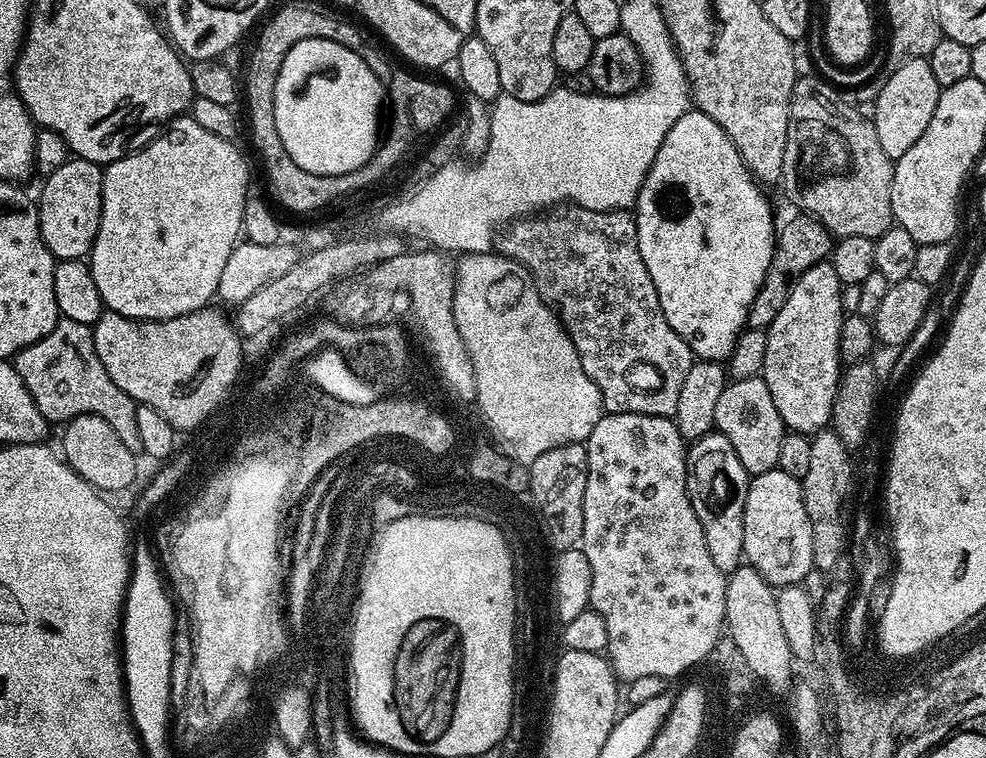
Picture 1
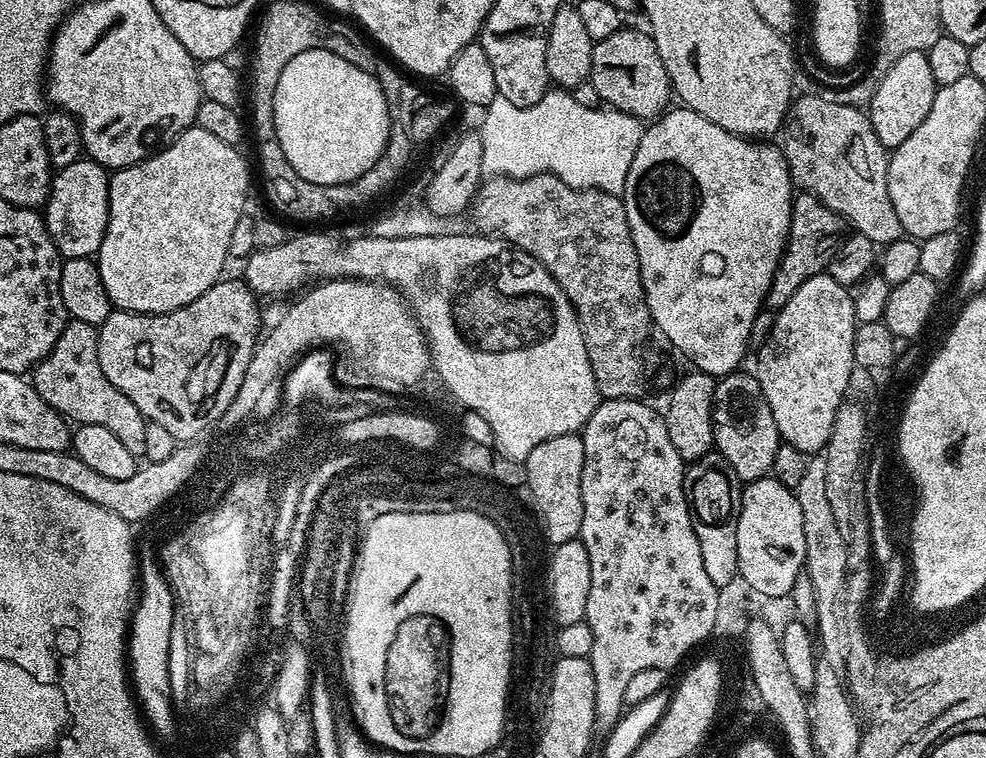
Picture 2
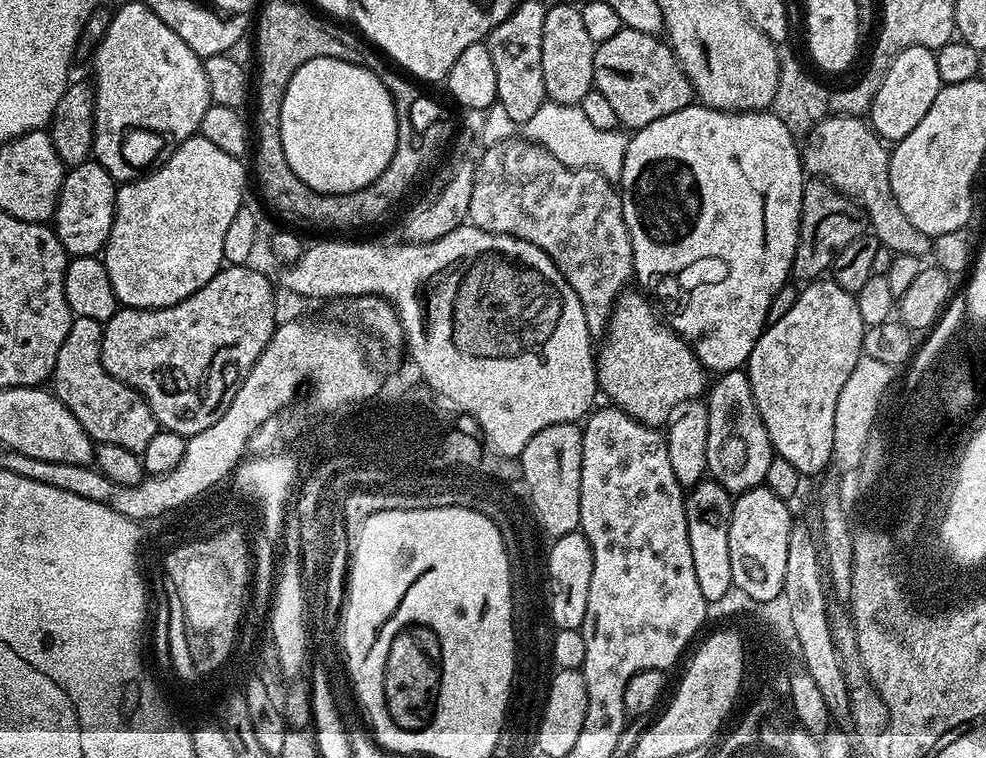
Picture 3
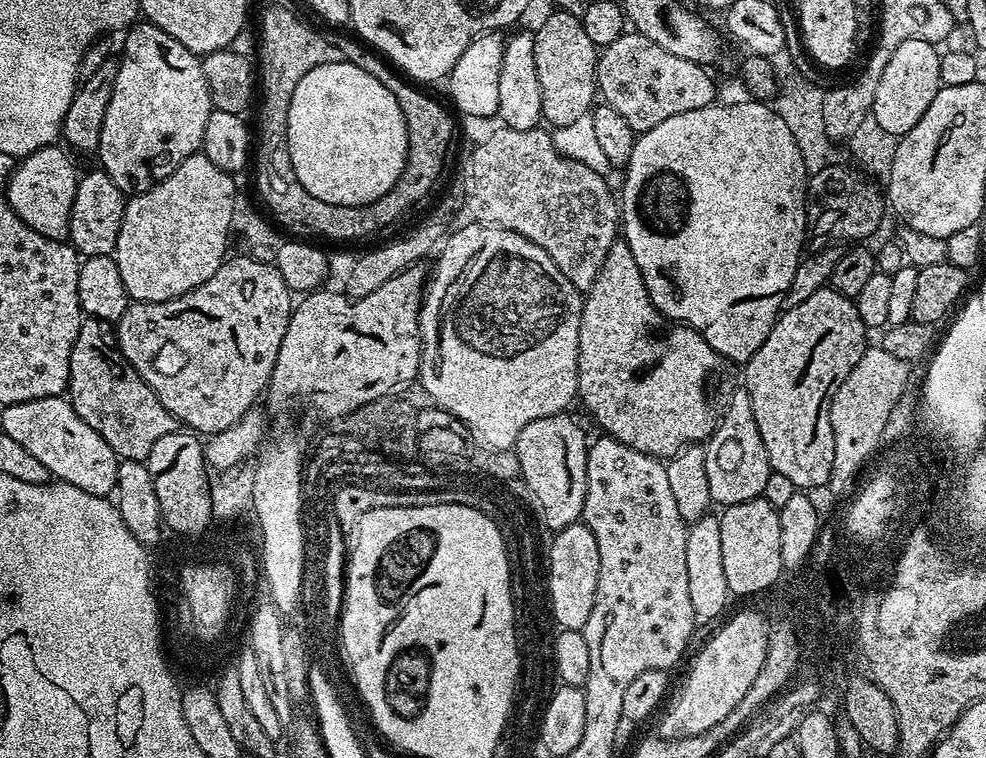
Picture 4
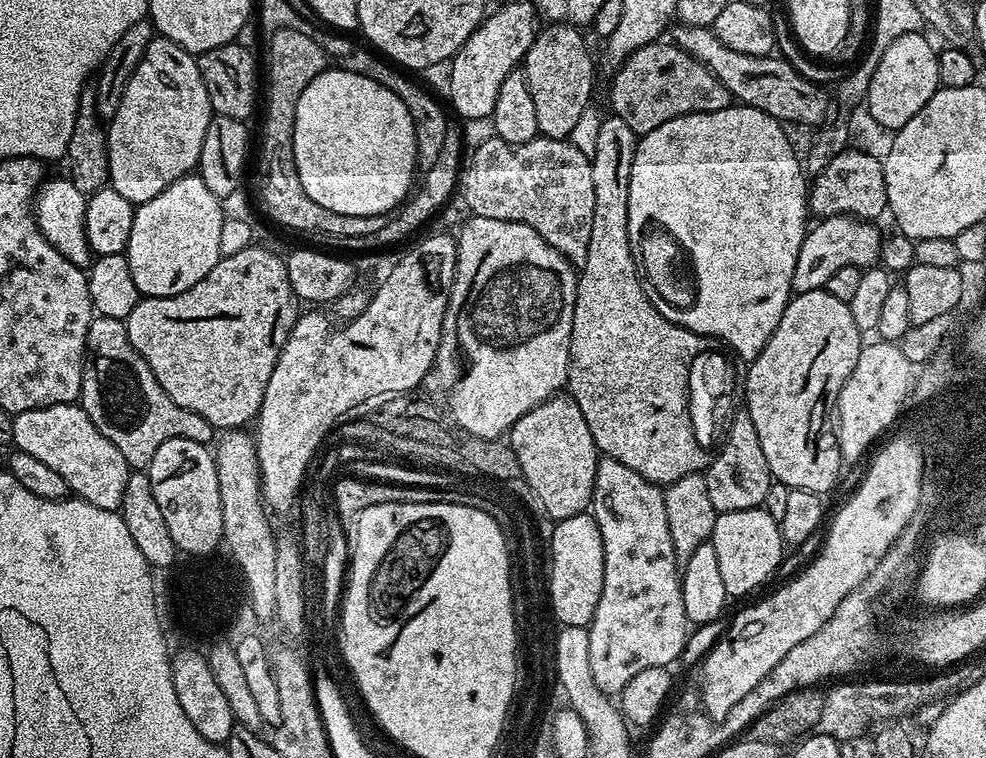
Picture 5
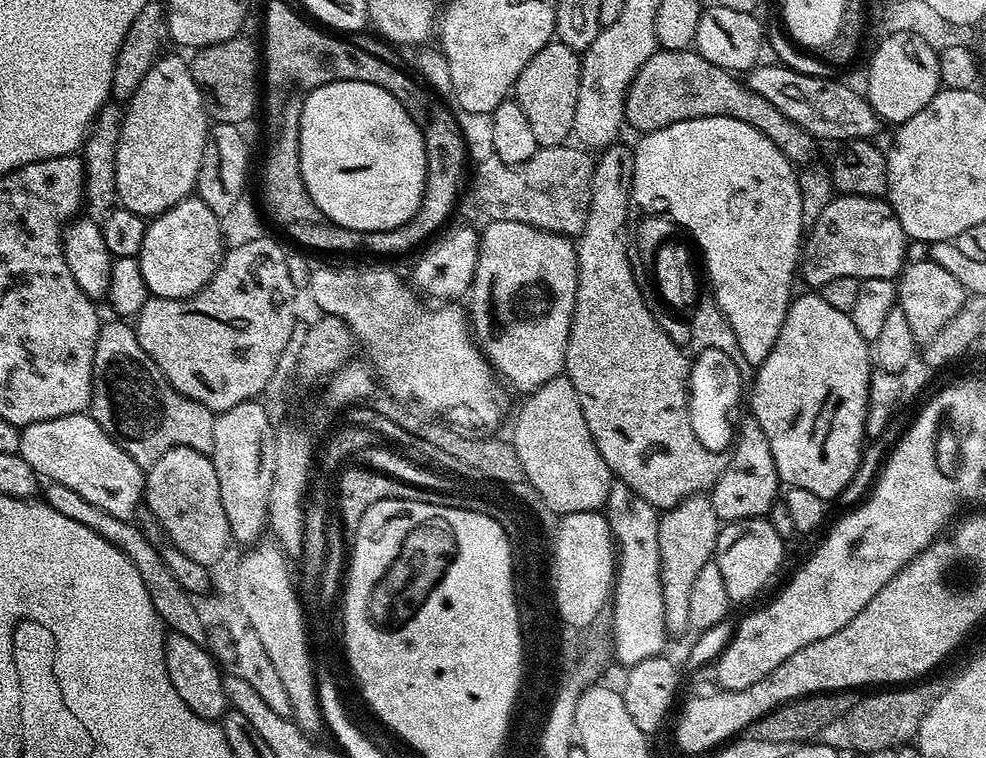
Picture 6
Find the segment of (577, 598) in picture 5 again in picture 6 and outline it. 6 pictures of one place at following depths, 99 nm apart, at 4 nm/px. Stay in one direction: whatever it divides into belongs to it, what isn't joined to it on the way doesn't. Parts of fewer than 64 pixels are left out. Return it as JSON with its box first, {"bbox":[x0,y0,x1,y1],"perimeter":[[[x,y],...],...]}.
{"bbox":[551,511,618,628],"perimeter":[[[603,511],[599,512],[575,512],[574,514],[566,514],[559,517],[556,521],[556,541],[554,542],[553,550],[553,564],[551,567],[551,576],[553,578],[552,584],[552,599],[554,601],[554,612],[561,616],[566,623],[572,628],[588,628],[596,619],[600,616],[600,611],[605,611],[606,605],[609,603],[613,587],[616,582],[616,562],[618,559],[618,553],[616,545],[612,539],[612,531],[608,525],[608,519],[604,517]]]}

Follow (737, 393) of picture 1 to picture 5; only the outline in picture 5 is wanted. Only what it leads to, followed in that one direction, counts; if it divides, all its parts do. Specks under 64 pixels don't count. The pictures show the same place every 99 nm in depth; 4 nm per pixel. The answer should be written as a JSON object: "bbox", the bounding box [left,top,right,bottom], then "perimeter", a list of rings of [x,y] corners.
{"bbox":[706,410,773,514],"perimeter":[[[740,410],[728,428],[728,437],[720,453],[711,457],[706,469],[706,490],[710,490],[710,502],[717,514],[759,508],[766,498],[766,490],[770,490],[773,482],[762,446],[758,446],[758,430],[754,430],[754,422],[750,422],[747,411]]]}

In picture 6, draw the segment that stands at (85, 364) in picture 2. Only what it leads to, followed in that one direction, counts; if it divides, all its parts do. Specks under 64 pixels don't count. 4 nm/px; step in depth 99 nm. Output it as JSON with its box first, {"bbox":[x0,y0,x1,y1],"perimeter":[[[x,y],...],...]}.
{"bbox":[90,318,214,470],"perimeter":[[[112,318],[109,324],[101,323],[96,334],[96,345],[94,346],[94,366],[92,367],[92,402],[90,414],[110,434],[134,462],[145,470],[154,466],[166,450],[175,448],[189,448],[199,452],[211,453],[214,446],[214,414],[202,402],[194,402],[186,398],[158,370],[158,366],[142,350],[138,342],[133,325],[120,318]]]}

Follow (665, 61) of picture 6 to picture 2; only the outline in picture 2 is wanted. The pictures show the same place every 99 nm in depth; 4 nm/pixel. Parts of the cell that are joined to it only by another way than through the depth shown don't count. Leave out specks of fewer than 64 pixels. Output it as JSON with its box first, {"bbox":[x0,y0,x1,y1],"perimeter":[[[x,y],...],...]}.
{"bbox":[590,26,674,122],"perimeter":[[[621,26],[610,38],[593,43],[590,82],[607,107],[636,116],[642,122],[663,116],[674,100],[670,74],[666,74],[666,66],[662,66],[656,43],[647,31],[639,32],[628,26]]]}

